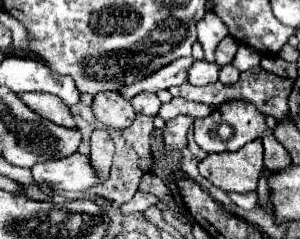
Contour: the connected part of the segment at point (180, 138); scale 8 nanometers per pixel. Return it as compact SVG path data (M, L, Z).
M177 115L173 121L167 121L163 129L165 149L183 149L187 145L187 131L193 125L193 119L187 115Z

